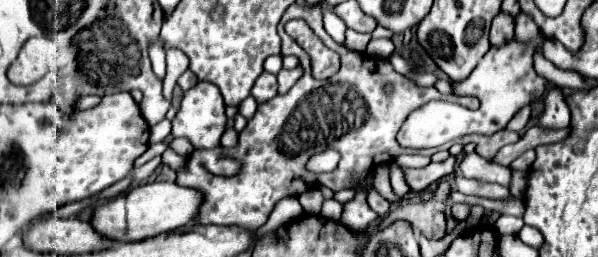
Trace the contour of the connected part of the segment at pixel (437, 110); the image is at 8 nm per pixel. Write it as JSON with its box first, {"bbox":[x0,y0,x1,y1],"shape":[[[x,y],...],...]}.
{"bbox":[398,38,548,148],"shape":[[[516,38],[502,46],[490,46],[490,52],[480,58],[480,64],[476,66],[476,70],[472,70],[472,74],[466,80],[452,82],[452,92],[456,96],[476,96],[480,101],[480,107],[473,111],[452,102],[428,102],[422,108],[414,110],[402,124],[398,132],[400,146],[434,148],[458,140],[467,134],[492,135],[502,130],[522,106],[540,100],[546,92],[548,80],[536,74],[532,66],[532,54],[534,46],[530,42],[520,42]]]}

